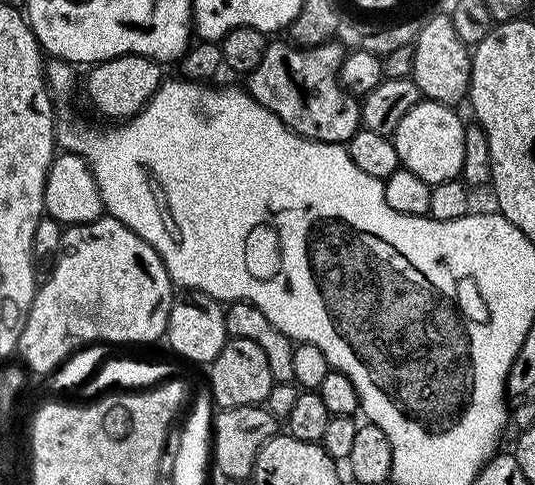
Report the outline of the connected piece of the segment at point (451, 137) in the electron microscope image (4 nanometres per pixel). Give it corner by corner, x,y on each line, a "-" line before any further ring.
421,99
415,104
413,111
409,111
405,114
405,119
397,123
393,140
397,147
400,166
413,171
413,175
421,175
421,179
425,179
425,183
431,186
454,181
463,171
465,121
455,112
456,110
450,105

